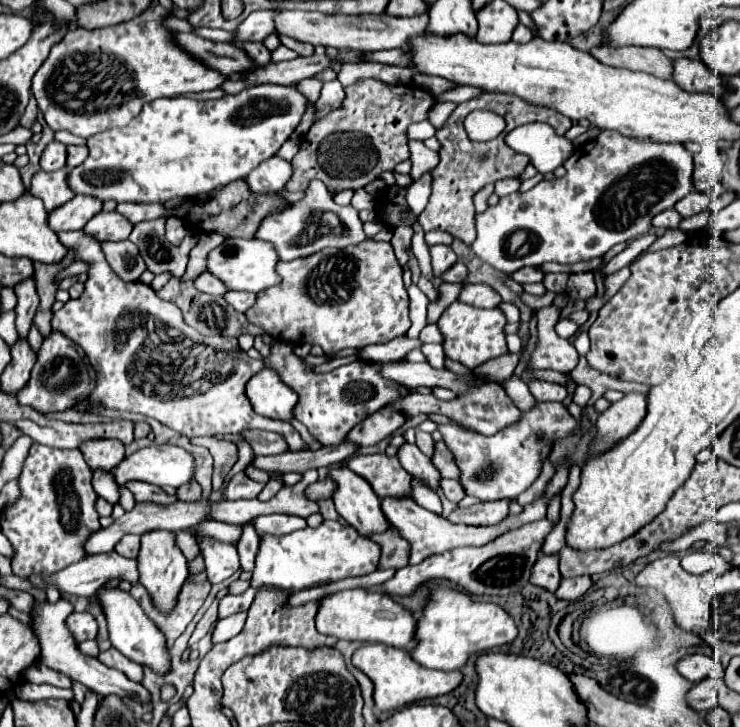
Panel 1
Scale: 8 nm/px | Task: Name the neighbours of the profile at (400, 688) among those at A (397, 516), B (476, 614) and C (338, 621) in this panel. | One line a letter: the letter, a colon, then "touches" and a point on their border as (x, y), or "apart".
A: apart
B: touches (429, 667)
C: touches (388, 645)

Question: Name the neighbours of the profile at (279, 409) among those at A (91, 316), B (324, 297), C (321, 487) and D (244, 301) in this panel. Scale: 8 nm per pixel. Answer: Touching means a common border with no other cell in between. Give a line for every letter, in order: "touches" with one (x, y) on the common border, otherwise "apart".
A: touches (253, 407)
B: apart
C: apart
D: apart

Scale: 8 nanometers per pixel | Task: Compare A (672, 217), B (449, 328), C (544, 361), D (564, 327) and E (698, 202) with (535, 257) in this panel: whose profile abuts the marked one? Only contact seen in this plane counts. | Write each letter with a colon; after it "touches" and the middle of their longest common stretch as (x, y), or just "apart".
A: touches (659, 212)
B: apart
C: apart
D: apart
E: touches (682, 198)

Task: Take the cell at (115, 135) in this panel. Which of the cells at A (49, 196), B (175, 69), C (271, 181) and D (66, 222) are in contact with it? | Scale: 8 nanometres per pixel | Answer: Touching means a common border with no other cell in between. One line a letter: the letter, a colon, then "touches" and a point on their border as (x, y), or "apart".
A: touches (67, 183)
B: touches (136, 116)
C: touches (260, 163)
D: touches (90, 196)

